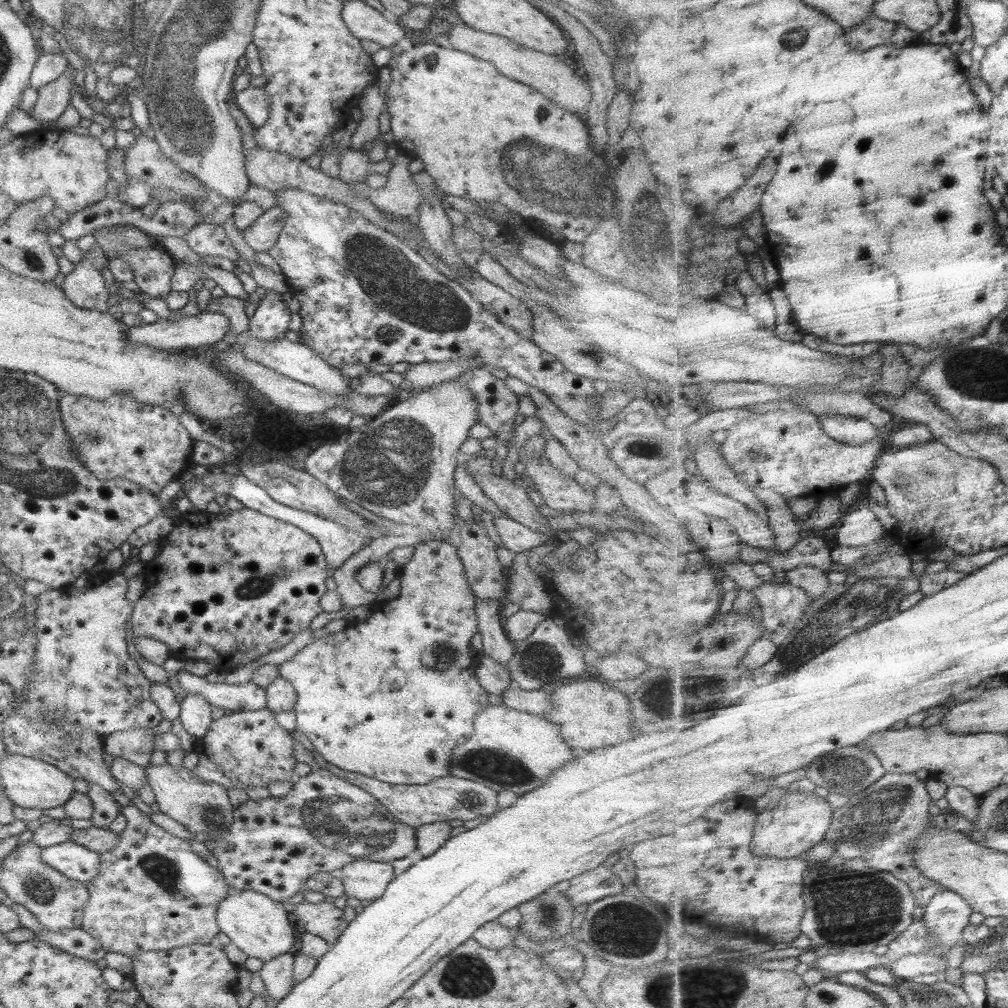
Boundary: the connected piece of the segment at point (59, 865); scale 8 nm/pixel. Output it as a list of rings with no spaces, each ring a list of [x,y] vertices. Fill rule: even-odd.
[[[68,841],[41,848],[40,860],[67,878],[86,884],[98,877],[100,857],[101,853]]]

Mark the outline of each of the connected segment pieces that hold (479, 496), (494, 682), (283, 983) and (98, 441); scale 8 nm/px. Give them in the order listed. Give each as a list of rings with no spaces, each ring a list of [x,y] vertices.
[[[462,456],[457,461],[454,476],[455,486],[459,494],[470,499],[470,502],[473,502],[476,506],[480,506],[483,511],[490,512],[495,518],[509,517],[496,506],[494,501],[490,500],[490,498],[483,493],[481,486],[476,484],[474,478],[471,477],[467,468],[465,468],[465,458]]]
[[[483,655],[479,660],[478,668],[475,670],[478,684],[490,694],[501,696],[505,690],[513,686],[511,675],[505,666],[489,656]]]
[[[289,952],[281,954],[272,960],[267,960],[259,970],[265,984],[266,992],[275,998],[282,1000],[293,987],[293,964],[295,957]]]
[[[116,393],[106,401],[90,399],[86,395],[61,394],[59,407],[71,440],[71,451],[97,479],[124,477],[158,494],[168,482],[180,476],[182,468],[195,465],[191,460],[194,440],[171,409],[138,403],[128,393]]]

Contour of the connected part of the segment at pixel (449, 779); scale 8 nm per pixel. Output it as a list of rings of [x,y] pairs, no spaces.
[[[329,763],[325,770],[339,778],[346,779],[348,782],[355,784],[354,786],[362,788],[362,790],[366,790],[368,794],[372,794],[390,814],[404,824],[410,825],[413,829],[431,822],[488,818],[494,816],[498,808],[498,793],[496,791],[483,786],[479,782],[464,778],[454,778],[454,776],[449,775],[436,778],[428,784],[390,784],[364,774],[337,768]]]

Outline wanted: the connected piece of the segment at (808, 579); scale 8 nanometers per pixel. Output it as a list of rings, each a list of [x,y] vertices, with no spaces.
[[[800,565],[794,570],[782,573],[779,580],[781,577],[785,577],[794,586],[806,589],[814,599],[823,598],[834,585],[828,579],[827,572],[814,565]]]

